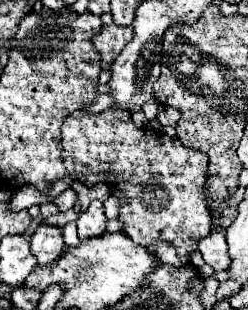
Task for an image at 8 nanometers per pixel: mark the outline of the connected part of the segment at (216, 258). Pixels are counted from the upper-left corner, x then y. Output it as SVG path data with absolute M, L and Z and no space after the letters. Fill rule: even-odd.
M212 232L210 236L200 238L198 250L200 250L204 262L210 264L214 270L226 270L226 266L230 266L228 246L226 246L226 238L222 232Z

